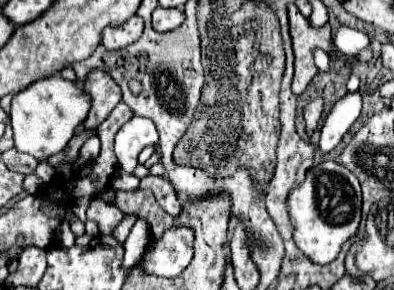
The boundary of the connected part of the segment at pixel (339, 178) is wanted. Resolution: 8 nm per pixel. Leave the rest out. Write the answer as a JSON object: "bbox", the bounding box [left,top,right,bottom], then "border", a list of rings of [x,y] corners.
{"bbox":[289,160,361,264],"border":[[[327,160],[305,174],[305,182],[289,192],[289,216],[295,220],[295,244],[315,264],[333,262],[341,246],[353,238],[361,222],[361,186],[345,166]]]}

